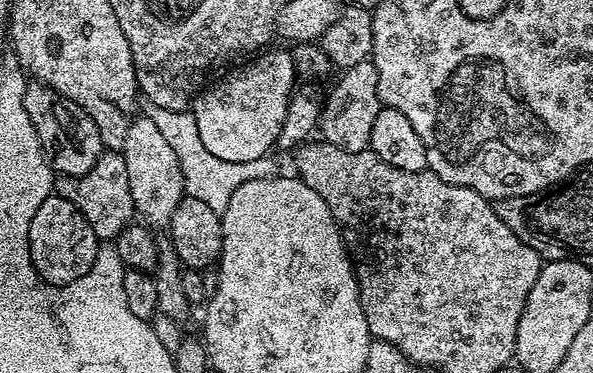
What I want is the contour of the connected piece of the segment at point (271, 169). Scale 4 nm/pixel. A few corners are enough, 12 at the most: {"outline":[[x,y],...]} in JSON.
{"outline":[[145,102],[181,166],[186,195],[221,214],[245,182],[280,175],[271,156],[224,162],[190,111]]}

